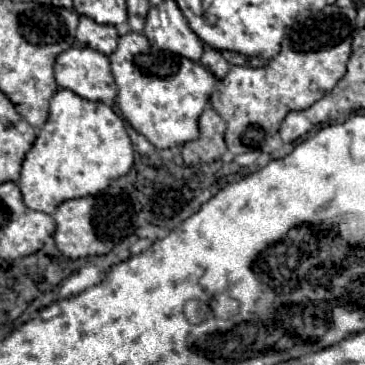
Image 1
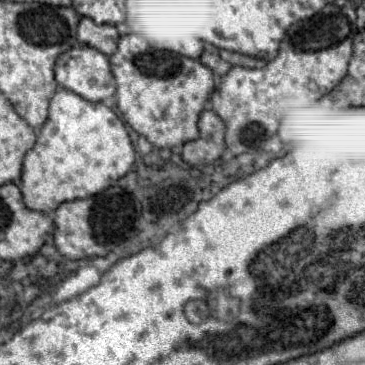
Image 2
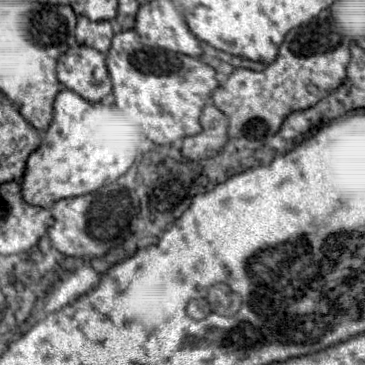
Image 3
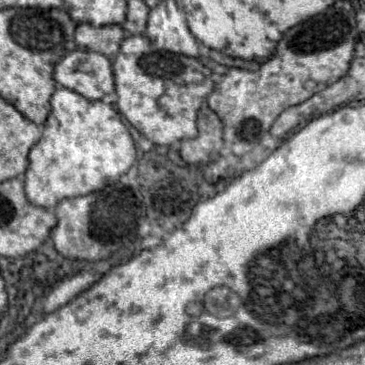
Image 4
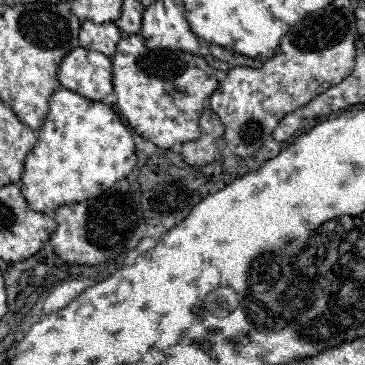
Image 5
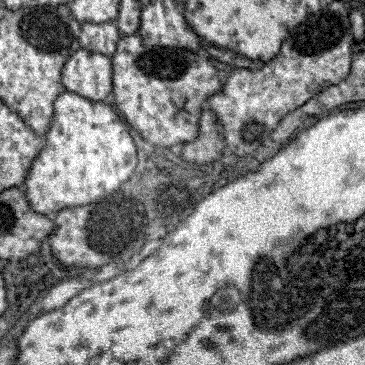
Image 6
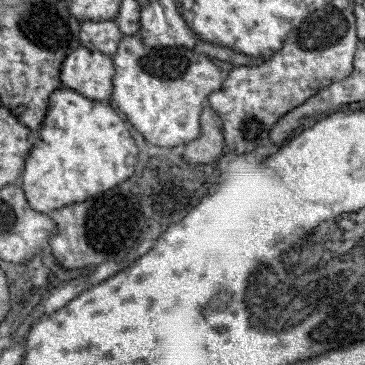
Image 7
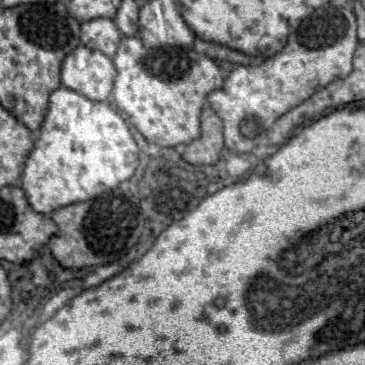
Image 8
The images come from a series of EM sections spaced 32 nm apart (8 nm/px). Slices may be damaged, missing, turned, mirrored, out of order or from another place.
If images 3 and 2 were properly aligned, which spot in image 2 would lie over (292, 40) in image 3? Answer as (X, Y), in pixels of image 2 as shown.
(294, 35)

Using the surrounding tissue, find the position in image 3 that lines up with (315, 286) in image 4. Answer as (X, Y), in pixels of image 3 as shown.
(309, 290)

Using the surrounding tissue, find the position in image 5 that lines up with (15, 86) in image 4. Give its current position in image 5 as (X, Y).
(17, 86)

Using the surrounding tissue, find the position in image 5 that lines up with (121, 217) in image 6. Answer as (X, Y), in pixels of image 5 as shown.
(118, 213)

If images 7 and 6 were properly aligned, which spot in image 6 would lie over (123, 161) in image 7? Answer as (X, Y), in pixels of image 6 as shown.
(124, 162)

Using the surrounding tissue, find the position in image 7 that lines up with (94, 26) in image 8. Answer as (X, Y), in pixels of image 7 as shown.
(94, 26)

